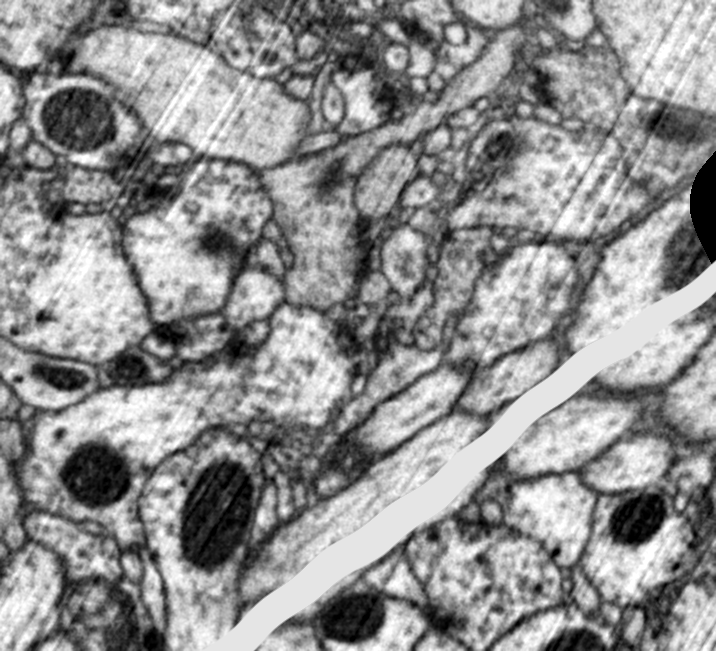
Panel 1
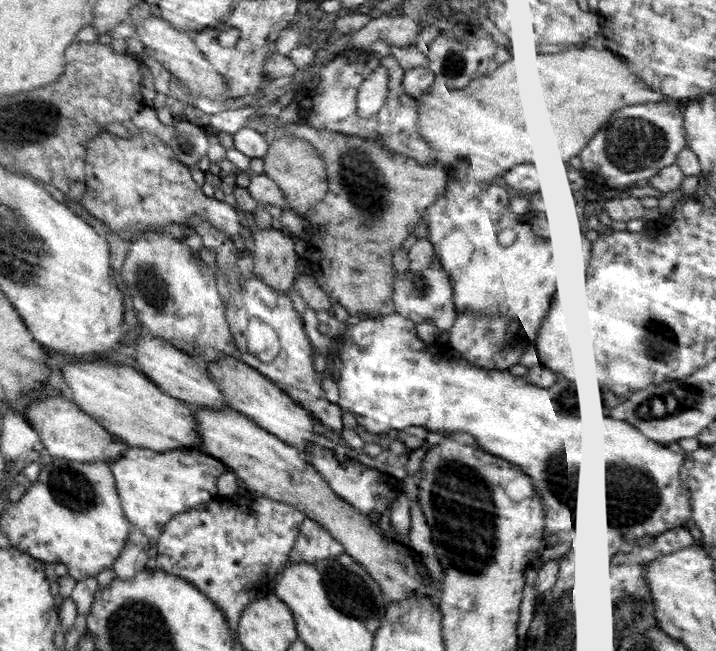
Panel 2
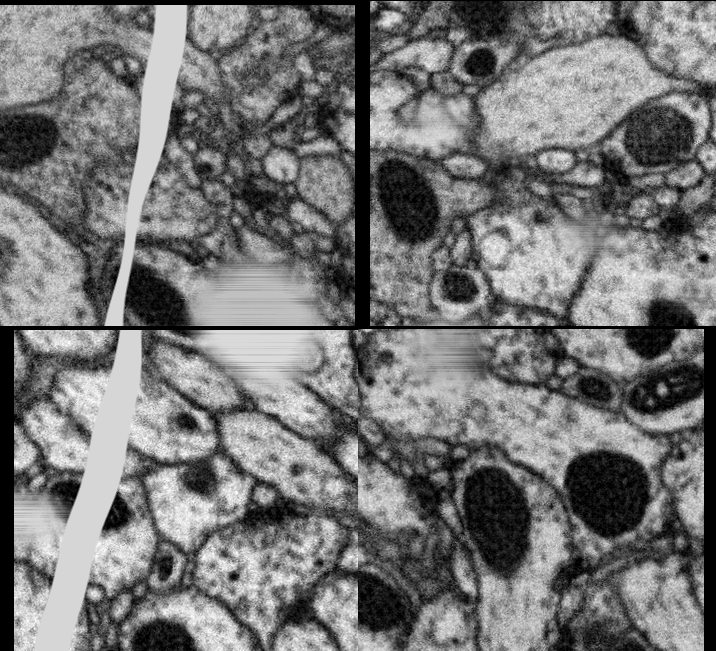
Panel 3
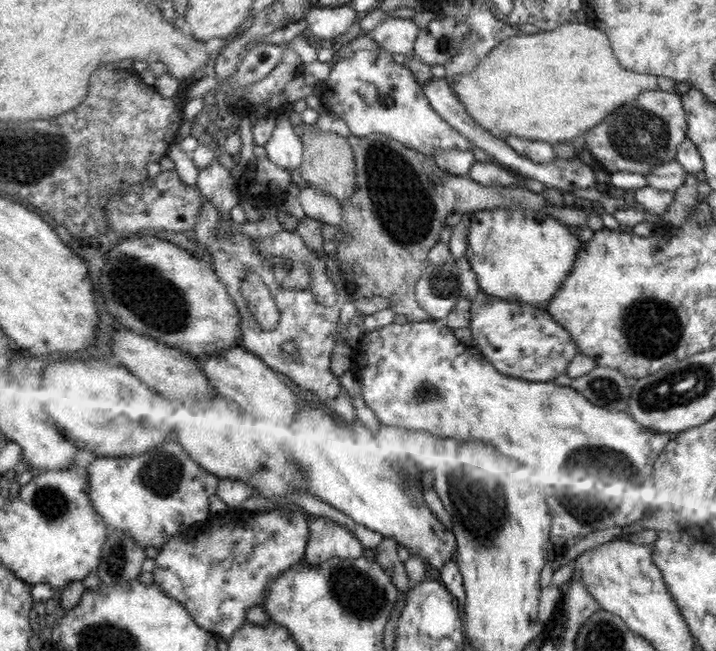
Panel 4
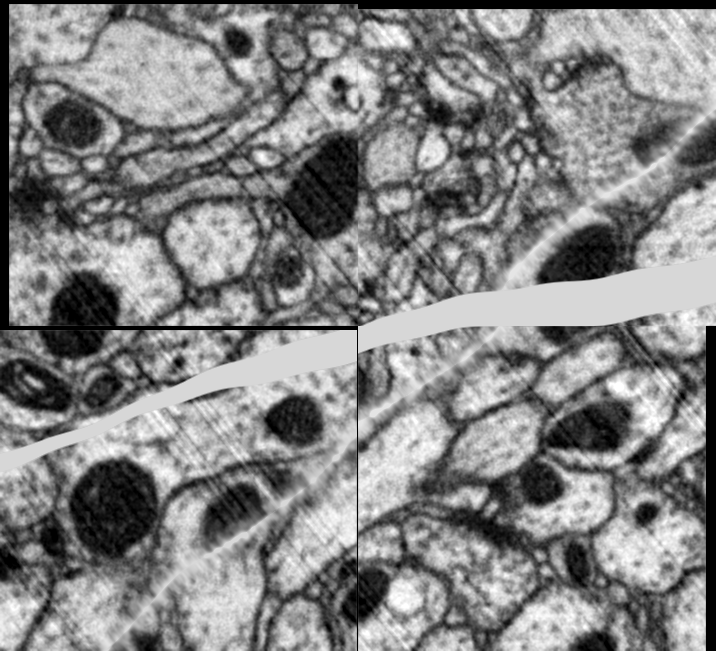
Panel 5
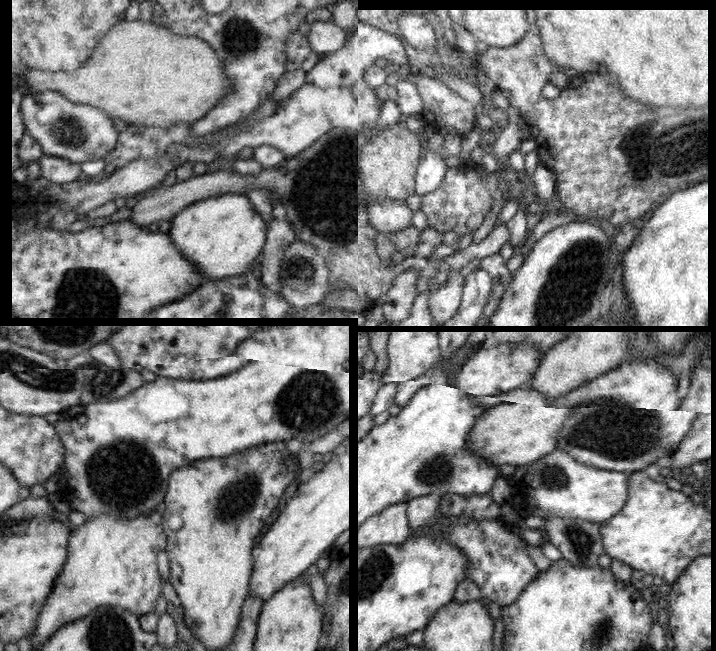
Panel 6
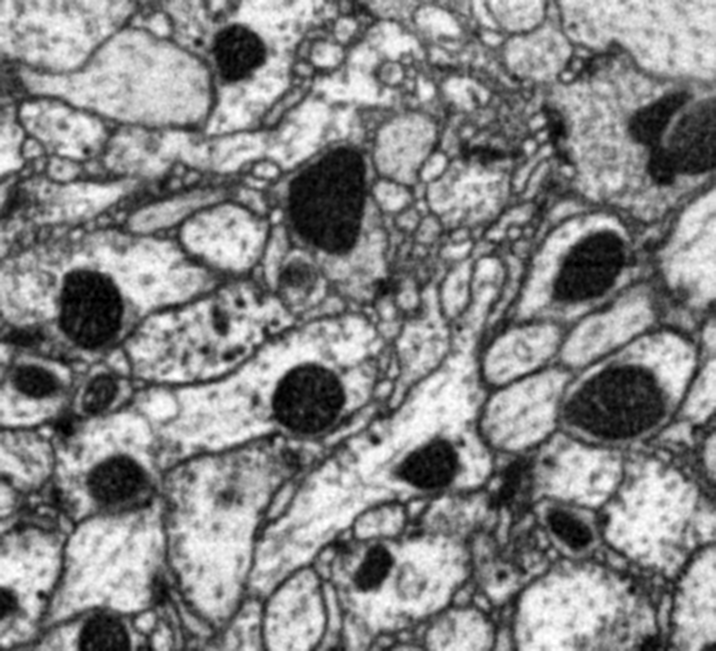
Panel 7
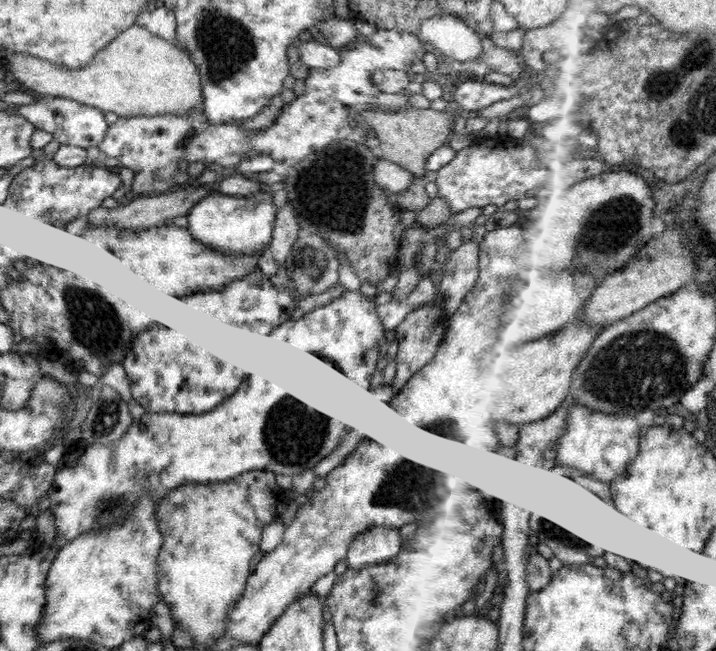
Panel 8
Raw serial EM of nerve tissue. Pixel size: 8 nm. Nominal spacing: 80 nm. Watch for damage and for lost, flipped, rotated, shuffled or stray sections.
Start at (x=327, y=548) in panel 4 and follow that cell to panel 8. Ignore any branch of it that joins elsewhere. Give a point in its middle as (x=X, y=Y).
(x=375, y=547)

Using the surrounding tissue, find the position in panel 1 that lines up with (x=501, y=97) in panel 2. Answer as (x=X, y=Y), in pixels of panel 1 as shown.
(x=211, y=81)

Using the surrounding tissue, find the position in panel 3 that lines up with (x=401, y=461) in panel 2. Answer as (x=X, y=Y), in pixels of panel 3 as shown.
(x=435, y=471)

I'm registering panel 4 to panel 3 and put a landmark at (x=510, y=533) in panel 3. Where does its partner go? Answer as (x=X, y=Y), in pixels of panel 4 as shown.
(x=493, y=521)

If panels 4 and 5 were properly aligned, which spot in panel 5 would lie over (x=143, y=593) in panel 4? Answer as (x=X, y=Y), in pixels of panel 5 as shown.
(x=551, y=599)

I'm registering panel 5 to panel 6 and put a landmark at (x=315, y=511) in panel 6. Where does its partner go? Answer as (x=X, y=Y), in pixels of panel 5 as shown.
(x=325, y=523)

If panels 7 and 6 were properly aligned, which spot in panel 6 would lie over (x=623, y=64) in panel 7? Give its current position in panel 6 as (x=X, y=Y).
(x=612, y=82)

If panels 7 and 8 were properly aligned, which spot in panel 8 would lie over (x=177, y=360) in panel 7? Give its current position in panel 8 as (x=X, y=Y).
(x=176, y=386)

